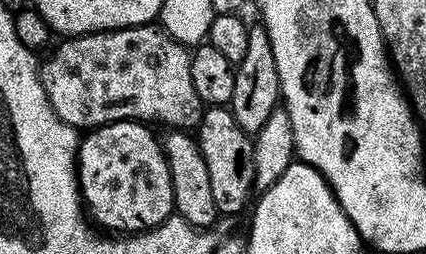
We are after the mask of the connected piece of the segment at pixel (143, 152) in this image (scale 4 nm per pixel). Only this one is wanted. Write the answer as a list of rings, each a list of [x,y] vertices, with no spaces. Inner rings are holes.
[[[139,120],[111,122],[108,126],[98,127],[94,132],[88,133],[80,141],[77,155],[79,192],[83,195],[86,213],[93,219],[96,227],[104,226],[99,228],[126,236],[152,230],[154,226],[160,226],[175,214],[173,180],[169,176],[169,164],[163,155],[160,139],[157,134],[155,138],[151,130],[154,129],[150,125]]]

